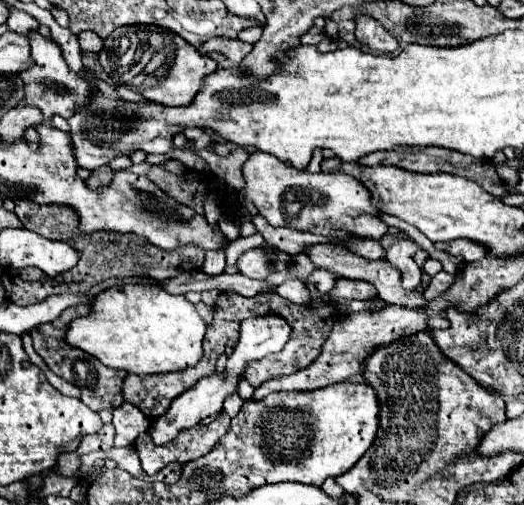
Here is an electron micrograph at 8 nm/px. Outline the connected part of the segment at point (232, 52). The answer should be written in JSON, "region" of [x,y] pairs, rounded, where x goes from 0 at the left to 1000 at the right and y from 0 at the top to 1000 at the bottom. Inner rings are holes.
{"region":[[[410,73],[410,77],[395,81],[395,89],[391,89],[387,97],[380,97],[380,105],[395,109],[399,101],[418,101],[418,105],[426,105],[441,125],[456,129],[456,125],[471,113],[471,105],[475,105],[479,97],[483,97],[483,89],[475,89],[475,85],[464,85],[464,81],[433,81],[433,77]]]}

